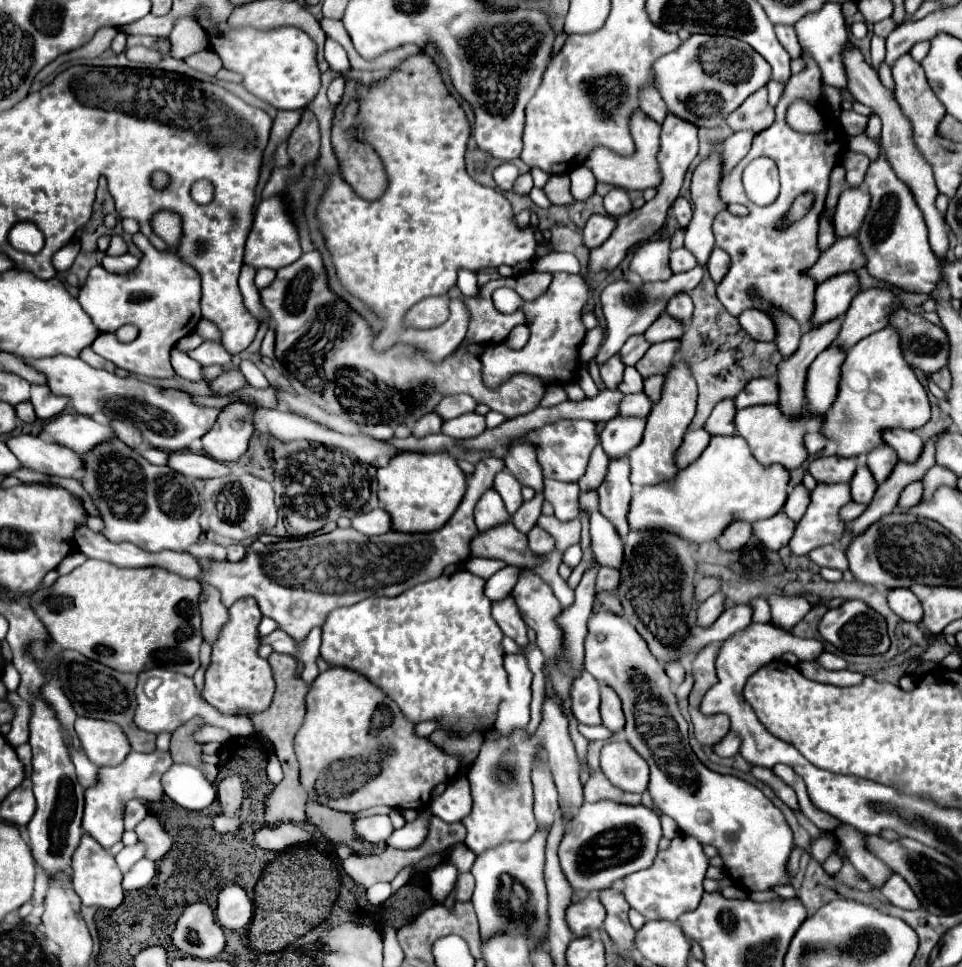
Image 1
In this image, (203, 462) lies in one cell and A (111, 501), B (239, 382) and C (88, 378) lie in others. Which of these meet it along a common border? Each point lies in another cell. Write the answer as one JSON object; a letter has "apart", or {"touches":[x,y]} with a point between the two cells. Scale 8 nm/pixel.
{"A":{"touches":[180,472]},"B":"apart","C":{"touches":[179,450]}}

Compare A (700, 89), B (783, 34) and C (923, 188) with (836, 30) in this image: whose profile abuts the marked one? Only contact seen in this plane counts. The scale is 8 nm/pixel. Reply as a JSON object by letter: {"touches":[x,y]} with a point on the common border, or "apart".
{"A":"apart","B":{"touches":[798,38]},"C":{"touches":[845,67]}}

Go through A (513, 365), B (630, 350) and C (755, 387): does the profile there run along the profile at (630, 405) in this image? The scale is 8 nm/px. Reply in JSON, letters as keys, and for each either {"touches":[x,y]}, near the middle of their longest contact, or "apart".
{"A":"apart","B":"apart","C":"apart"}

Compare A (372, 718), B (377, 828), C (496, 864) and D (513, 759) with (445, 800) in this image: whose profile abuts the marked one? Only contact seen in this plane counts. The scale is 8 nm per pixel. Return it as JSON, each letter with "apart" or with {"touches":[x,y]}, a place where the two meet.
{"A":{"touches":[454,778]},"B":"apart","C":"apart","D":{"touches":[470,795]}}

